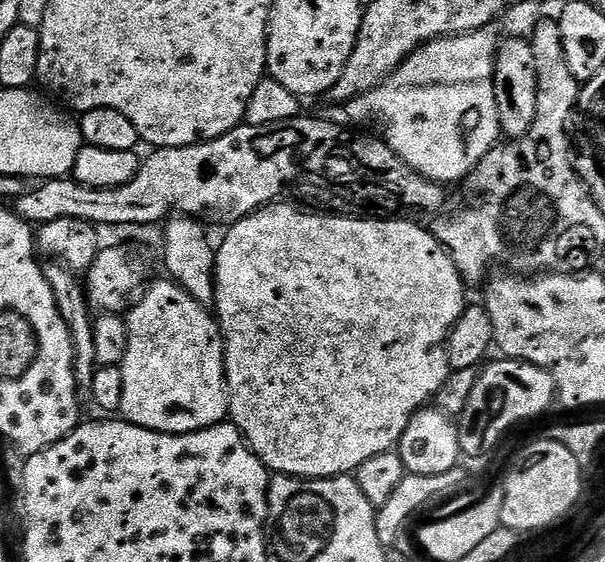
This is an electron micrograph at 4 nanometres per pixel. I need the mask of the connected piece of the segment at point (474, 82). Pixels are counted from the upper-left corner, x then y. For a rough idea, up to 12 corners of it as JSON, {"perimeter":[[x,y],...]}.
{"perimeter":[[437,38],[349,102],[439,184],[502,134],[500,38]]}

